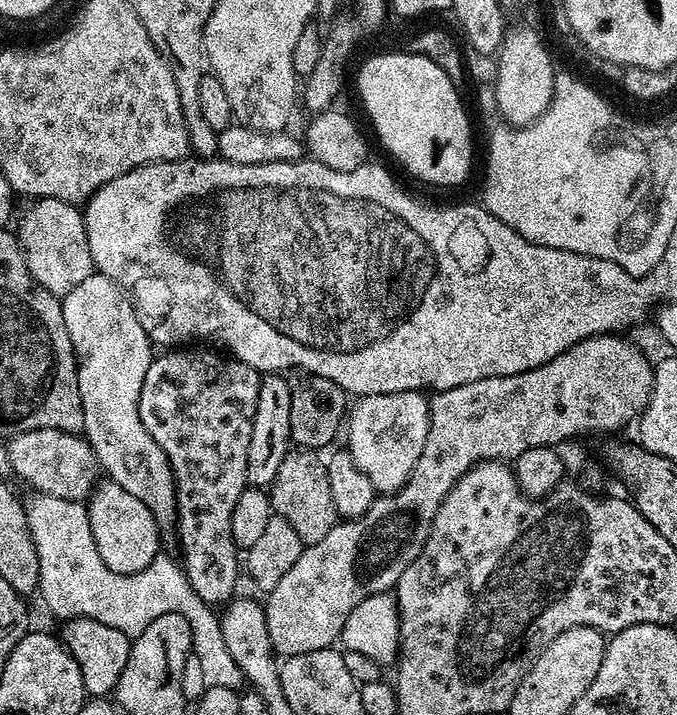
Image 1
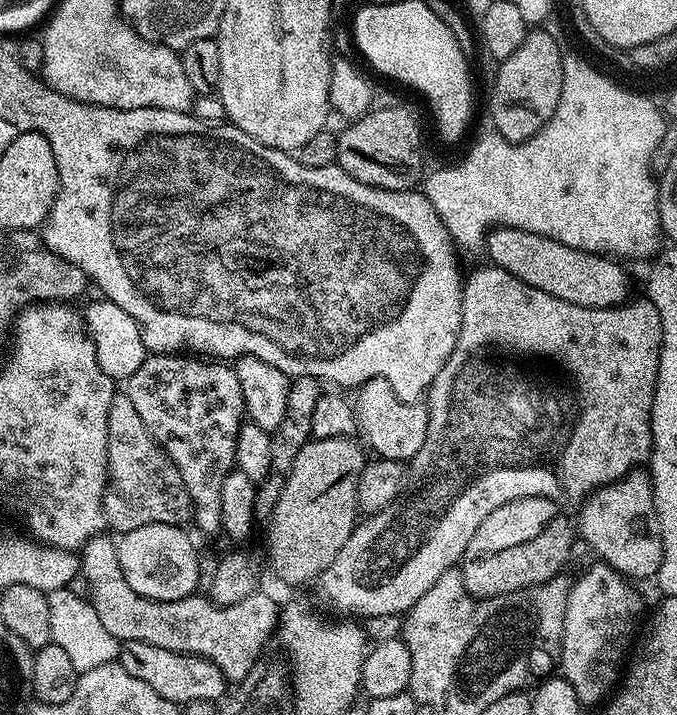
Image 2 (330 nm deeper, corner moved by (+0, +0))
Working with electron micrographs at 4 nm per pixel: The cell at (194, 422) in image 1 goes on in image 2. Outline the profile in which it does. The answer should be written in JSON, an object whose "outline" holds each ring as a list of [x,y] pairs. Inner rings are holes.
{"outline":[[[148,354],[142,366],[127,377],[126,394],[130,402],[134,402],[134,410],[138,410],[138,418],[146,422],[146,430],[164,448],[164,453],[178,466],[182,480],[186,482],[186,490],[192,499],[194,524],[204,532],[221,531],[222,518],[222,482],[226,482],[226,474],[236,467],[236,443],[238,430],[245,423],[242,386],[233,365],[228,362],[217,362],[215,359],[197,358],[192,354]]]}

